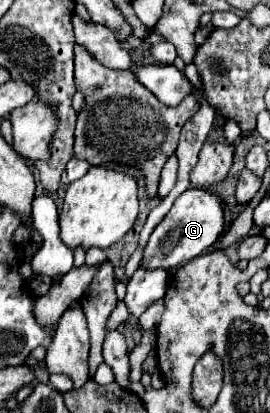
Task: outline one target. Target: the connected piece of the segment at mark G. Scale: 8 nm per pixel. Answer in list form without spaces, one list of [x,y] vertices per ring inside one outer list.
[[[189,188],[185,190],[169,210],[169,214],[157,224],[153,234],[149,236],[145,254],[143,254],[143,268],[175,268],[181,266],[199,254],[203,254],[209,246],[213,246],[223,236],[223,216],[225,216],[225,200],[223,196],[203,190],[203,188]]]

